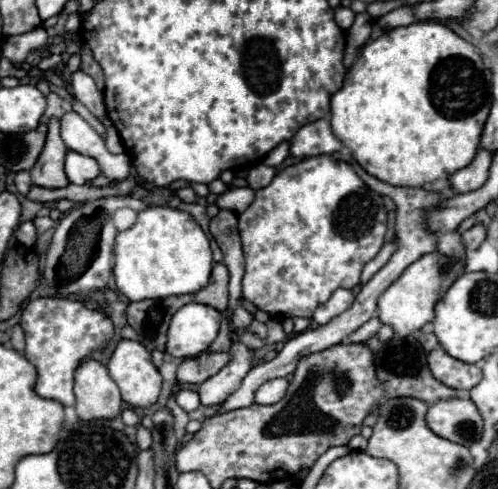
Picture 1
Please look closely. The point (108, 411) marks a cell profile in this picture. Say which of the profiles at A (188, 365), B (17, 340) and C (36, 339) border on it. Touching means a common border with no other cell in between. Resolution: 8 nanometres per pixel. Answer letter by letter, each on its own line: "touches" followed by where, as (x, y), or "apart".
A: apart
B: apart
C: touches (73, 378)

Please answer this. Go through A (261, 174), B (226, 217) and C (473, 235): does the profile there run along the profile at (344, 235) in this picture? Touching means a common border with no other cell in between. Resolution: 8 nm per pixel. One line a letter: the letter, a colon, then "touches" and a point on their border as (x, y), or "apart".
A: touches (268, 184)
B: touches (243, 255)
C: apart

